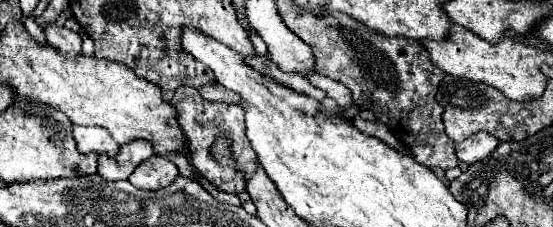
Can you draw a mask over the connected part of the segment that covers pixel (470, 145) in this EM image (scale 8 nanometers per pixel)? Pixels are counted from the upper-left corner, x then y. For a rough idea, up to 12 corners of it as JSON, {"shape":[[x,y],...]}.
{"shape":[[480,131],[458,143],[456,155],[472,165],[488,157],[498,141]]}

